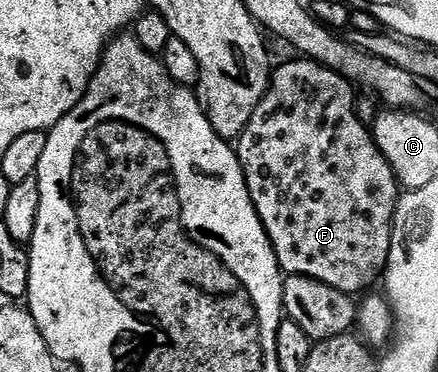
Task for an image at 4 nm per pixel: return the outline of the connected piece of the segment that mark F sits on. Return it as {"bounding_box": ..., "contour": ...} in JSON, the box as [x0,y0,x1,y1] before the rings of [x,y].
{"bounding_box":[237,58,401,294],"contour":[[[294,58],[288,64],[283,64],[271,73],[271,83],[267,86],[267,92],[261,98],[257,110],[253,110],[253,118],[249,118],[249,126],[240,134],[237,141],[237,151],[241,170],[245,174],[245,182],[249,190],[249,198],[265,226],[265,234],[277,254],[277,262],[280,269],[287,276],[304,276],[313,278],[317,282],[325,282],[325,286],[333,286],[333,290],[341,290],[348,294],[355,292],[366,293],[374,280],[382,277],[389,258],[391,249],[391,227],[395,217],[395,207],[401,195],[401,185],[396,180],[389,162],[381,154],[381,150],[375,144],[372,129],[363,125],[359,112],[355,109],[355,92],[350,80],[346,80],[341,74],[329,70],[324,64],[306,58]]]}

